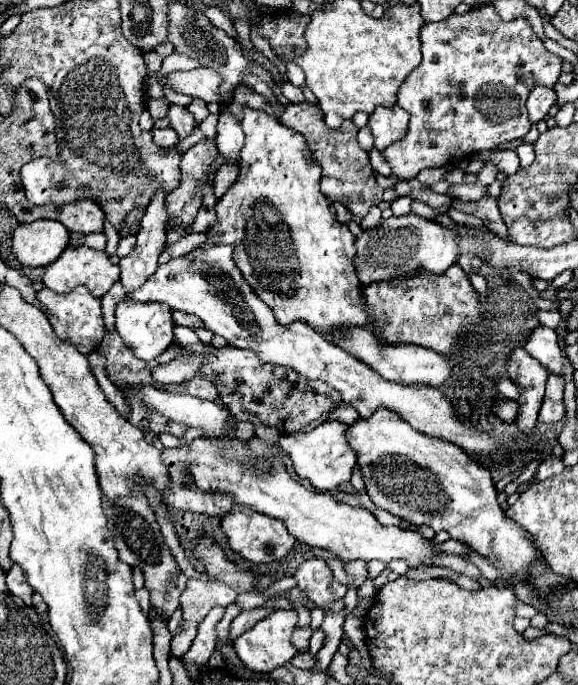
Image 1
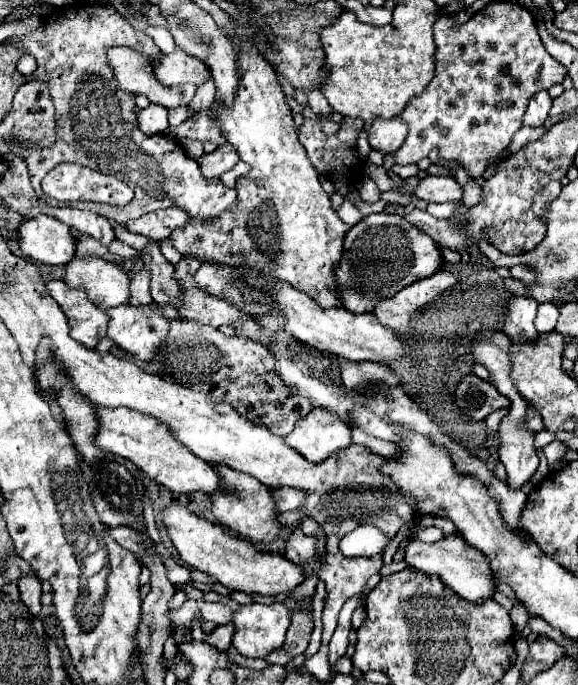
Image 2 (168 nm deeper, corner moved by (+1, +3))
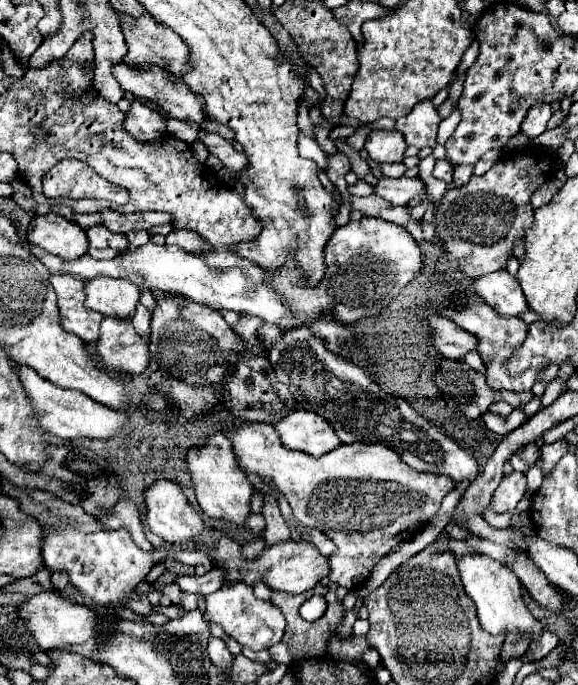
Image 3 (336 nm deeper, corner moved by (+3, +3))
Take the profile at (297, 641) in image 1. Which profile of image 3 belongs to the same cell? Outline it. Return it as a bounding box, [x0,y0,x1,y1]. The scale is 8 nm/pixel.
[270,642,292,664]

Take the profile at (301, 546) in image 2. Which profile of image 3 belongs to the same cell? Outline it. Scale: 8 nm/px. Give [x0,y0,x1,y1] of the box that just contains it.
[262,496,292,544]

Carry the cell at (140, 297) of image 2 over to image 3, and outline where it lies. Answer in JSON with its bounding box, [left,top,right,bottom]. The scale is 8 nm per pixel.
[132,302,152,336]

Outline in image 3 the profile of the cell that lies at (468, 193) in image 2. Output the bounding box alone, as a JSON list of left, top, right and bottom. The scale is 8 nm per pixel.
[454,166,472,188]

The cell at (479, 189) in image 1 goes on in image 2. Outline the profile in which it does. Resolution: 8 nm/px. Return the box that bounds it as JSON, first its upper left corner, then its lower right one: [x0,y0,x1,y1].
[414,176,462,202]

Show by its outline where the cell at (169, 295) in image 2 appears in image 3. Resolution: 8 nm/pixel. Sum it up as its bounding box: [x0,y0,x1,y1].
[126,232,150,248]

